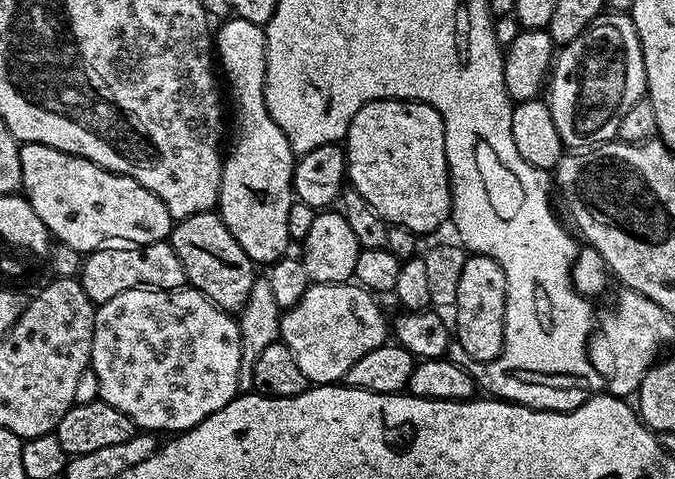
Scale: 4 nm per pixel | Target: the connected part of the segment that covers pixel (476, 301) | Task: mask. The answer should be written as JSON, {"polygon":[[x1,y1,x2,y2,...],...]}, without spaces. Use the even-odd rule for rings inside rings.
{"polygon":[[469,255,466,266,462,266,462,279,458,282,458,298,454,305,456,312,456,324,454,320,454,340,460,348,469,356,472,362,487,362,497,360,501,350,504,349,504,319,506,318,506,273,500,269,494,258]]}

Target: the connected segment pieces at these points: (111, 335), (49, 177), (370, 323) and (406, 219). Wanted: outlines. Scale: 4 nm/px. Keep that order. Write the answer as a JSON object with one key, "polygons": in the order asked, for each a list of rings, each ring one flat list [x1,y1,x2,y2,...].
{"polygons":[[[191,286,177,288,175,292,161,292,159,288,135,288,118,294,118,298,110,298,110,302,99,305,94,318,94,338,92,339,92,363,91,375,96,375,96,388,99,399,106,401,114,410,122,410,135,422,137,429,147,430,153,434,168,432,167,434,179,434,188,431,189,428,198,426,210,414,222,410,230,401,235,400,240,388,240,359,244,352,240,349,240,328,237,317,229,314,215,305,198,289]],[[20,144,22,162,22,192,34,206,38,218,46,222,49,232,59,243,87,254,109,242,123,242,128,246,153,244,168,240,174,221,166,206,146,186,134,178,106,170,81,156,54,150,45,144]],[[355,282,346,284,313,284,309,283,304,296,295,306,287,309,278,321,279,339,294,354,294,362,302,369,302,374,313,385,335,384,343,381,344,375,362,358,362,354,370,354,370,350,380,348,389,339,390,320,384,317,375,295]],[[375,100,354,118,346,137,348,158,347,183,351,191,362,194,374,210,392,226,406,226,417,234,432,232,440,223,449,219,452,211,452,182,448,175,446,138,440,112,419,100]]]}

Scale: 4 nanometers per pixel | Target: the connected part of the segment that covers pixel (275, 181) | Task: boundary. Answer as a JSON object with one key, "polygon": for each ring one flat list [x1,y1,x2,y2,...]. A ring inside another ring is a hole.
{"polygon":[[228,18,214,32,214,52,222,69,223,79,232,87,230,104,236,107,236,141,232,149,227,149,220,183,220,202,218,213,229,228,230,234,237,239,239,246,246,252,256,266,271,266,286,256,290,247,286,218,290,218,290,206,294,203,292,191,292,173,294,171,294,153,286,134,270,118,270,110,266,110,264,83,266,82,266,38,265,29,254,22,246,22,239,18]]}

